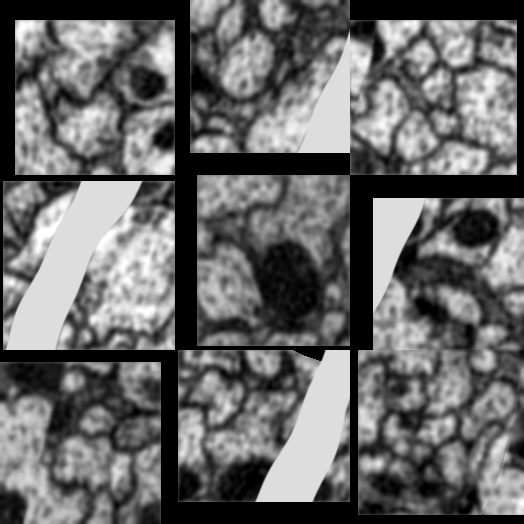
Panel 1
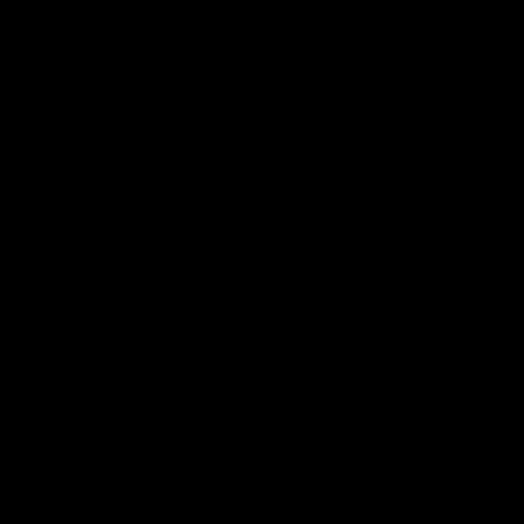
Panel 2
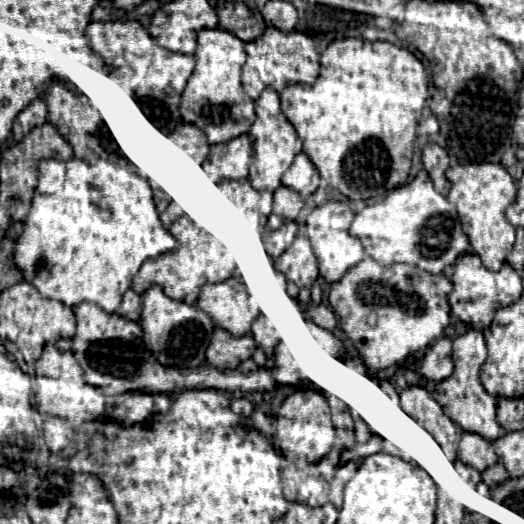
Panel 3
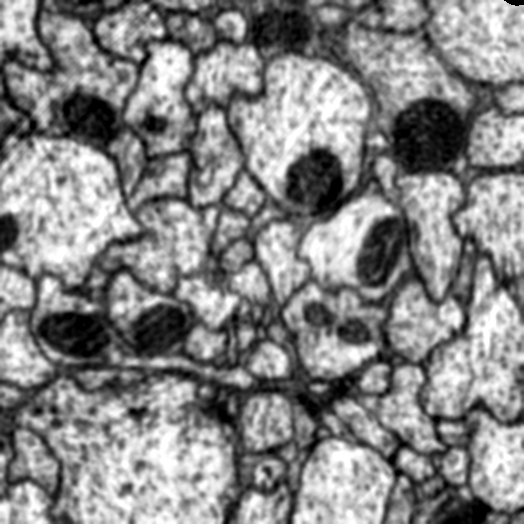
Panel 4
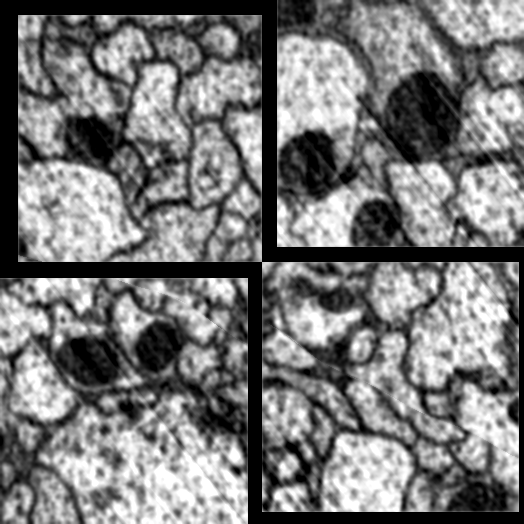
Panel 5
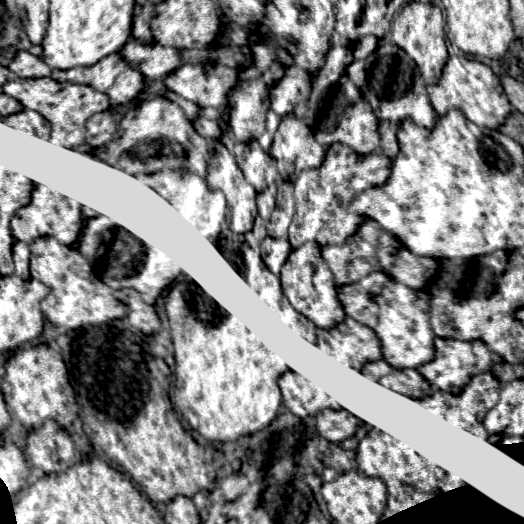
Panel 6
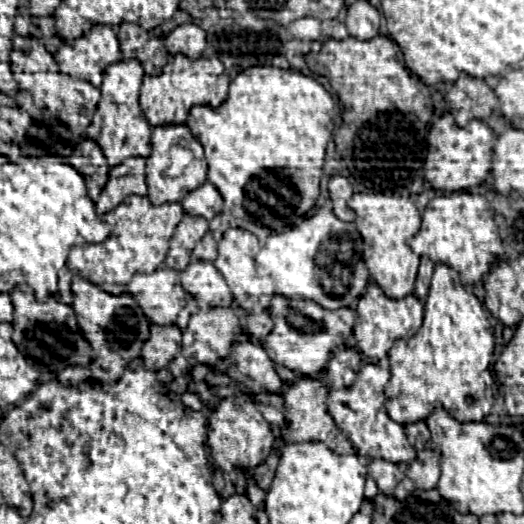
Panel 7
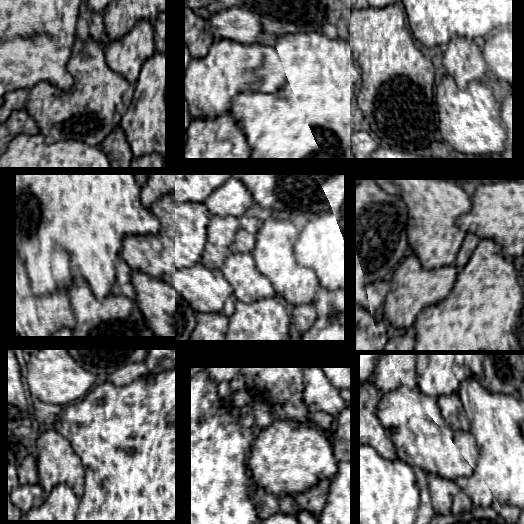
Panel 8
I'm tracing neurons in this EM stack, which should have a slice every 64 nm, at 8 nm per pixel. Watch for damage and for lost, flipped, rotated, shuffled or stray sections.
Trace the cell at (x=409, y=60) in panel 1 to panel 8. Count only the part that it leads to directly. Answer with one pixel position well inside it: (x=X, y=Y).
(x=232, y=200)

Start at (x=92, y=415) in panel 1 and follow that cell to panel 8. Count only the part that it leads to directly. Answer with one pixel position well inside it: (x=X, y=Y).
(x=238, y=25)

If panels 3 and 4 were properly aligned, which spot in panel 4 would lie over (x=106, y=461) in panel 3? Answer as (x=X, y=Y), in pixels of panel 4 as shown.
(x=55, y=419)

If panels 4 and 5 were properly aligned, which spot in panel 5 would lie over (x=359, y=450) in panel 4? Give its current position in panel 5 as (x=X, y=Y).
(x=377, y=443)

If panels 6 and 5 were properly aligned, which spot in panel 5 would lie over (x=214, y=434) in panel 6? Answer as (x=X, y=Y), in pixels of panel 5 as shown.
(x=340, y=52)

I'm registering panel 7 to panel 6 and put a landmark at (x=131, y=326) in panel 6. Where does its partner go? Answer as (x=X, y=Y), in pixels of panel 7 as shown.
(x=353, y=180)

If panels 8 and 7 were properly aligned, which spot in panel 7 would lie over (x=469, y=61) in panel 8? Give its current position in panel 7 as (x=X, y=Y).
(x=476, y=102)

